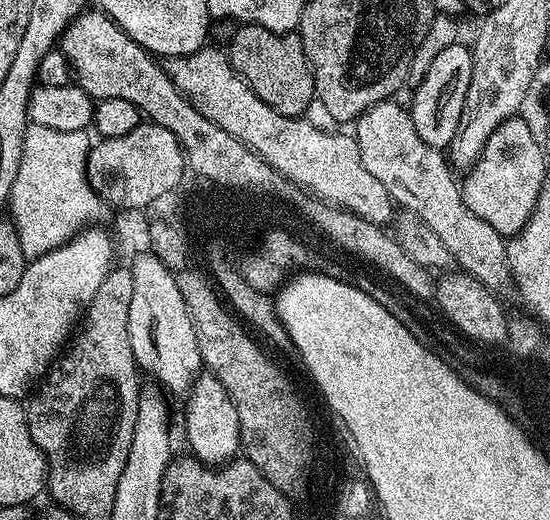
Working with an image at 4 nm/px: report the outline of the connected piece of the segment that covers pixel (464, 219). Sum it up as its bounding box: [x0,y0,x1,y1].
[356,99,512,293]

